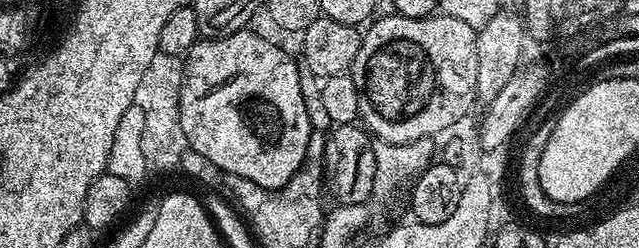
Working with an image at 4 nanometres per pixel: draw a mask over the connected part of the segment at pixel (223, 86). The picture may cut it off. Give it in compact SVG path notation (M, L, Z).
M248 27L238 30L236 33L197 40L196 46L190 50L183 62L184 82L180 84L180 122L182 123L184 138L188 140L188 148L193 149L199 155L204 155L210 163L216 165L221 174L240 175L245 179L253 180L260 188L281 188L304 165L308 140L313 131L311 123L305 117L303 93L302 87L299 86L297 66L297 62L289 54L284 53L278 47L274 47L274 43L266 43L266 39L262 39L262 35L252 32L251 28Z

